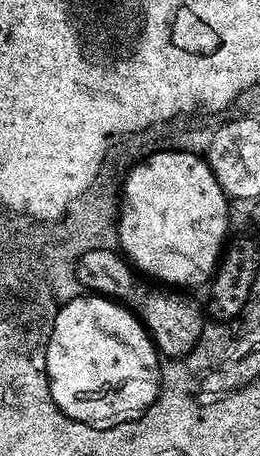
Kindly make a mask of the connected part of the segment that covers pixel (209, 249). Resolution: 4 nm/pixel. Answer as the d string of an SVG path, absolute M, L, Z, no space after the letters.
M160 150L150 154L149 156L151 157L145 163L139 164L130 175L126 176L126 179L124 180L124 187L121 191L122 195L119 215L118 244L120 250L124 250L121 251L124 253L126 260L138 272L142 273L143 271L151 278L157 280L154 282L171 287L179 287L175 285L189 285L195 287L203 284L203 286L206 286L214 278L218 268L218 263L226 246L225 239L229 227L229 209L227 207L227 204L229 204L228 198L213 175L211 168L208 167L207 162L203 160L203 158L198 157L198 155L176 150Z

